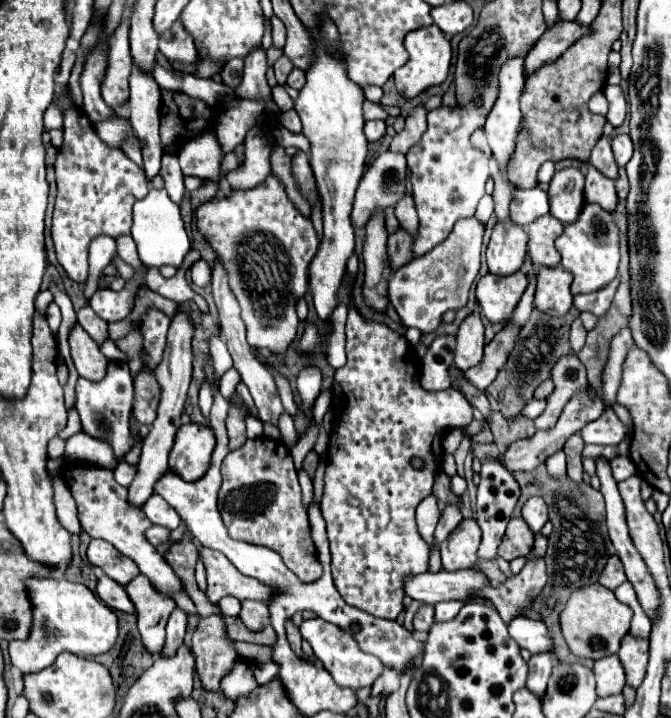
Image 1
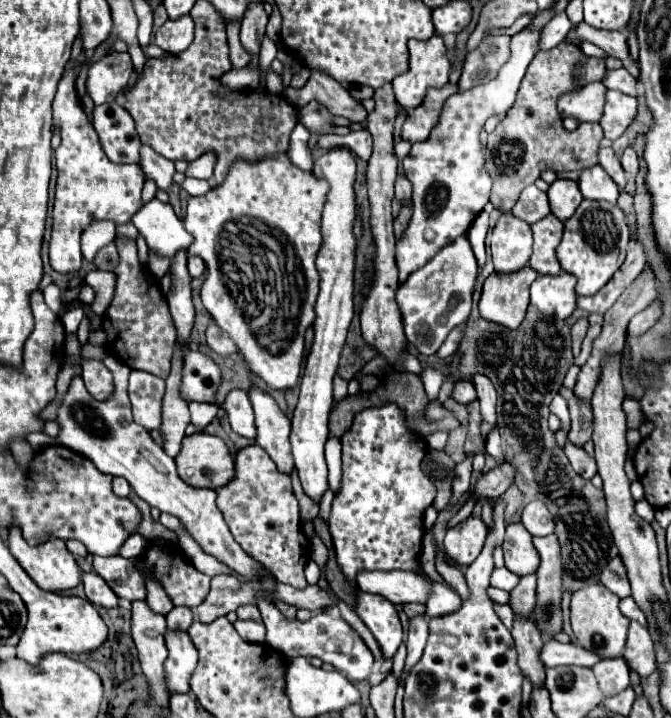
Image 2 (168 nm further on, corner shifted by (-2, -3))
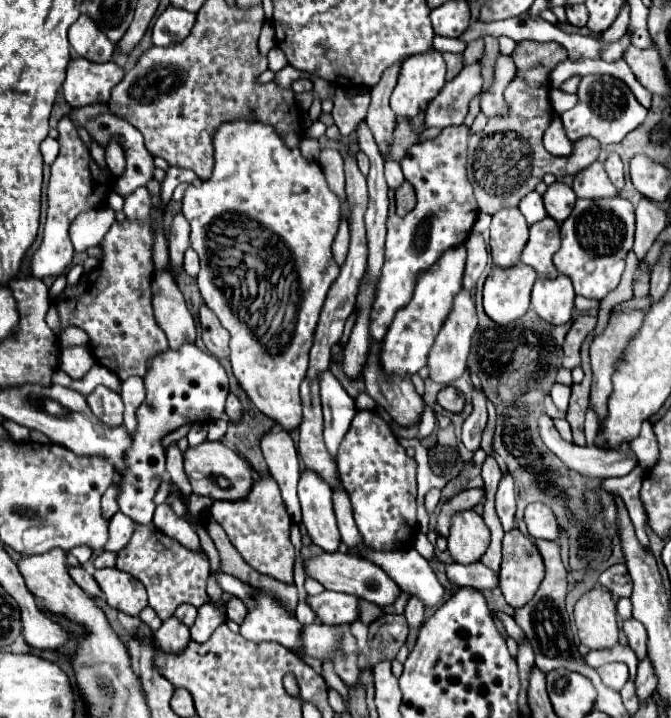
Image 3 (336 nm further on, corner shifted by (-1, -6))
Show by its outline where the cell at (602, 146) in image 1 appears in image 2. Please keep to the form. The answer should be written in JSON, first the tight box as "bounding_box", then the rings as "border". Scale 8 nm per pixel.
{"bounding_box":[598,147,626,189],"border":[[[600,147],[600,149],[598,149],[598,163],[600,163],[600,167],[616,181],[616,185],[618,185],[620,189],[624,189],[624,185],[626,185],[624,171],[622,171],[622,165],[620,165],[616,153],[612,151],[612,147]]]}

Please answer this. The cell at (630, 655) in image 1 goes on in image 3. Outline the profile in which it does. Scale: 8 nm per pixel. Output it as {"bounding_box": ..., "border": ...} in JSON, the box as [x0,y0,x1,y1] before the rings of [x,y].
{"bounding_box":[623,618,647,660],"border":[[[629,618],[629,620],[625,620],[625,624],[623,624],[623,632],[627,634],[629,646],[635,650],[637,658],[641,660],[641,658],[647,654],[647,632],[645,632],[643,624],[637,622],[635,618]]]}

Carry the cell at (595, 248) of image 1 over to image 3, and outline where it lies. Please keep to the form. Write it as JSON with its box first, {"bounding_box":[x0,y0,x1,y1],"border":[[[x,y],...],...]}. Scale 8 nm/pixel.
{"bounding_box":[553,196,633,300],"border":[[[621,196],[597,200],[579,198],[575,202],[571,216],[561,224],[561,248],[553,256],[553,264],[559,274],[571,278],[575,294],[593,300],[603,300],[611,290],[617,288],[625,270],[625,256],[633,248],[633,210],[633,204]]]}

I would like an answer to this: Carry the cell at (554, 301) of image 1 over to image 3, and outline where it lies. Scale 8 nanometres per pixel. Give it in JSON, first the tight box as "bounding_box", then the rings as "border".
{"bounding_box":[531,276,573,324],"border":[[[557,276],[555,280],[537,278],[531,292],[533,310],[549,324],[565,324],[573,314],[573,286],[567,276]]]}

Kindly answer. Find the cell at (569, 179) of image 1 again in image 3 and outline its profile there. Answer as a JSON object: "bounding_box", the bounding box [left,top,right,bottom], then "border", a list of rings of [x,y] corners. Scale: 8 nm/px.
{"bounding_box":[543,182,575,222],"border":[[[555,182],[547,188],[547,192],[543,194],[543,202],[545,202],[545,210],[547,216],[551,216],[555,222],[563,222],[565,218],[569,218],[573,206],[575,206],[575,192],[563,184],[563,182]]]}

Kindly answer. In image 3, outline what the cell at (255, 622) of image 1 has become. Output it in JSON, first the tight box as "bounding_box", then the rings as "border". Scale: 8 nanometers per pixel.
{"bounding_box":[227,596,247,624],"border":[[[227,596],[229,602],[227,602],[227,618],[241,624],[245,614],[247,614],[247,606],[239,600],[239,598],[233,598],[233,596]]]}

